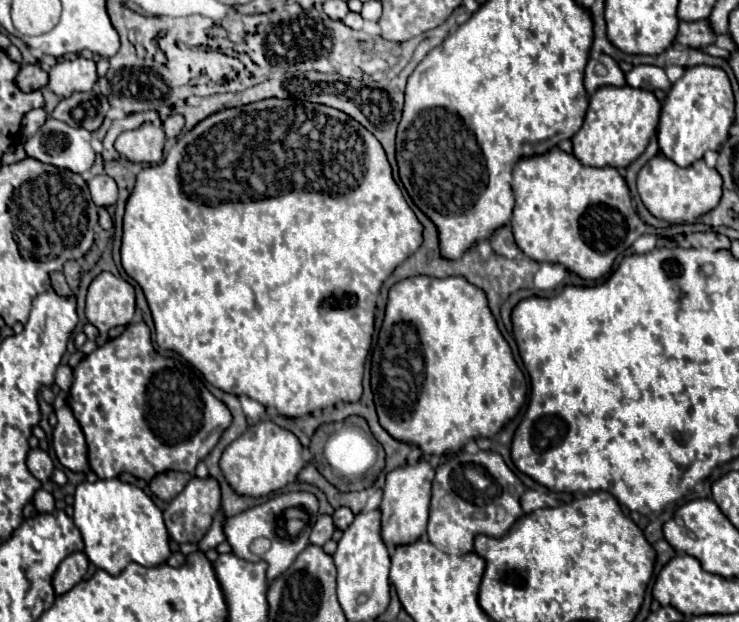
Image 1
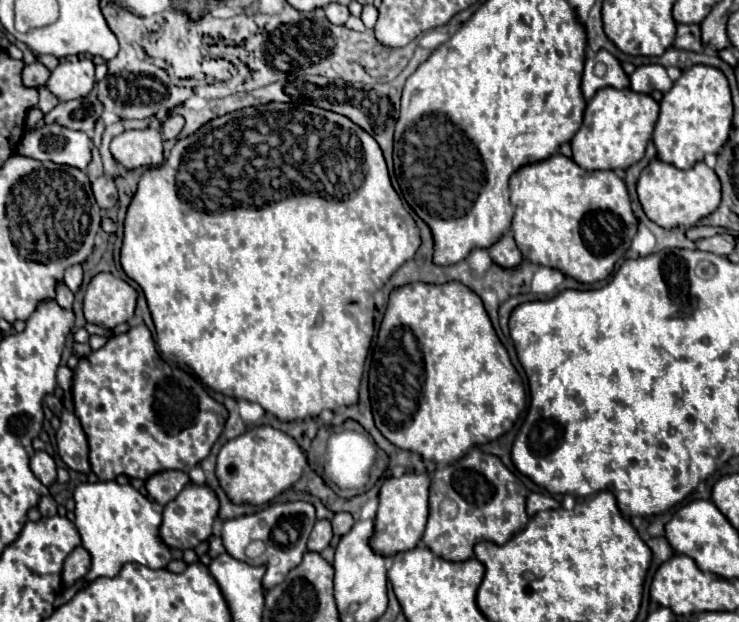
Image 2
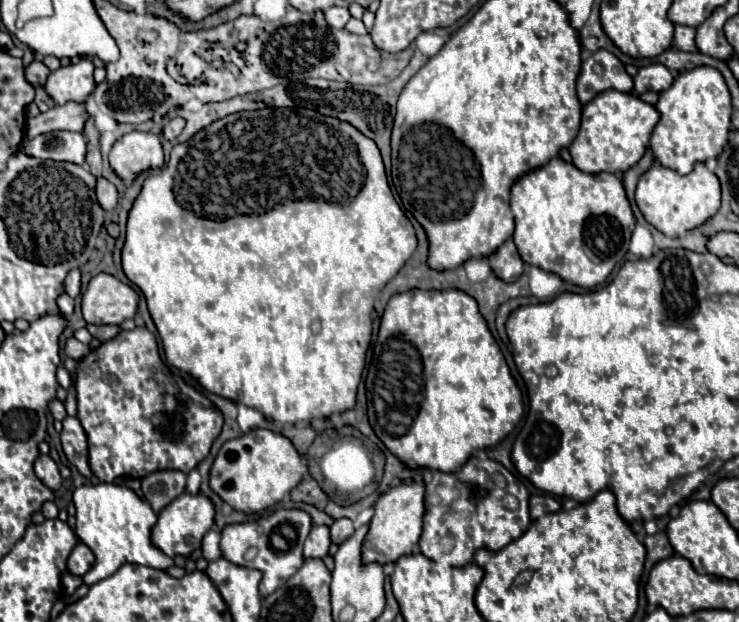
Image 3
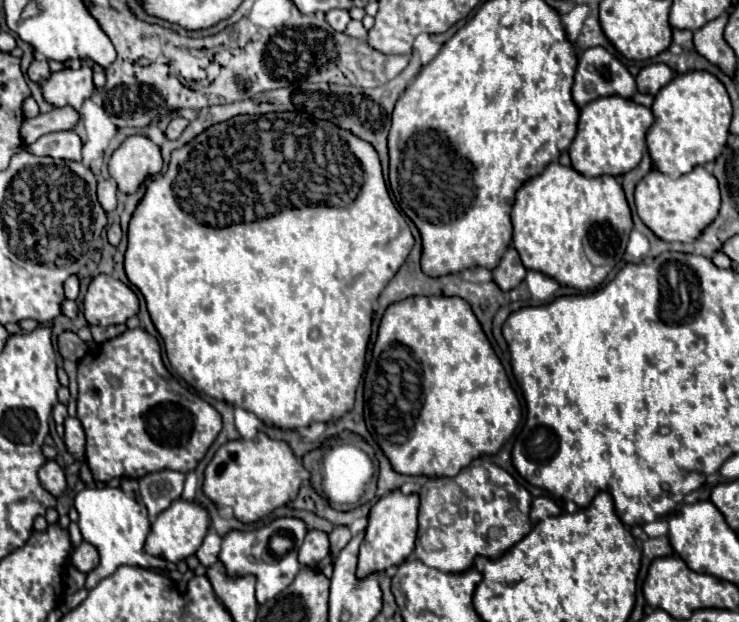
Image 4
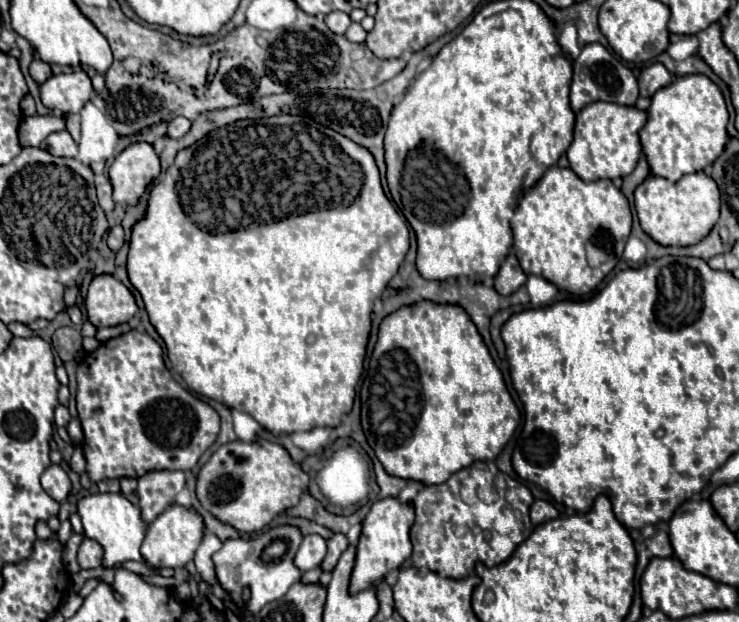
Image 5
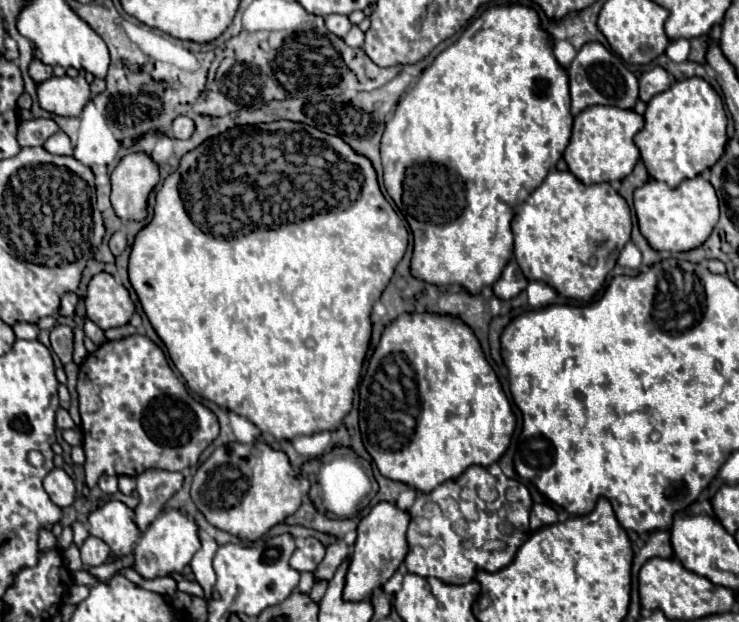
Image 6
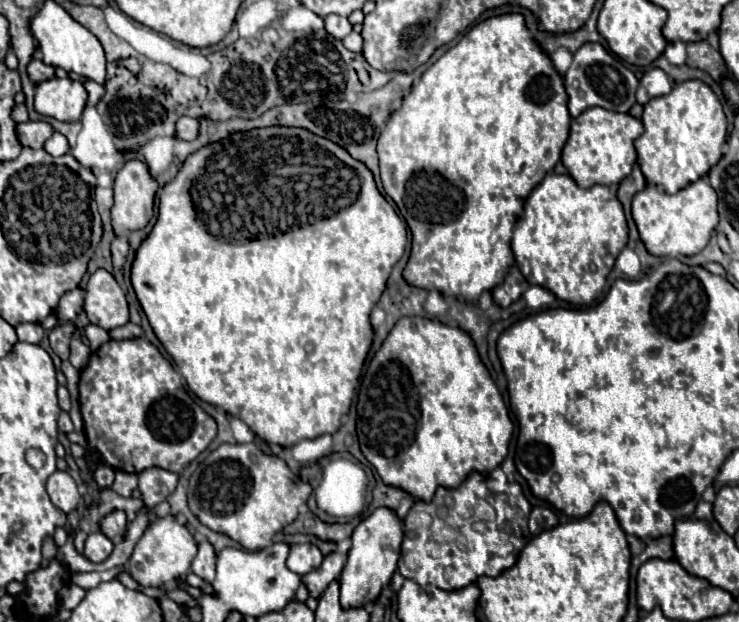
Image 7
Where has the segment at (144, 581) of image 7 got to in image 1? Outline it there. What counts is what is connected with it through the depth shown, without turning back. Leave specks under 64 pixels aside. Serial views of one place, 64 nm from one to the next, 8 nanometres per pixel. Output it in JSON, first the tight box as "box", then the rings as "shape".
{"box":[164,476,220,544],"shape":[[[212,476],[208,478],[192,478],[184,492],[172,500],[164,510],[164,522],[168,528],[168,534],[178,544],[182,542],[198,542],[210,528],[214,514],[220,510],[220,484]]]}

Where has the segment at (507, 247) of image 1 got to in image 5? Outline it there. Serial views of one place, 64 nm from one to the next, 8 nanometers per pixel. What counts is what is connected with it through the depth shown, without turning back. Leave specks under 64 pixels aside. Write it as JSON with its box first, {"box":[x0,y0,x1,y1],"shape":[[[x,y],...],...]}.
{"box":[494,252,526,294],"shape":[[[510,252],[506,256],[506,260],[502,262],[498,274],[494,276],[494,288],[500,292],[500,294],[512,294],[514,290],[518,290],[522,284],[526,282],[526,274],[524,270],[520,268],[518,260],[516,260],[516,254]]]}

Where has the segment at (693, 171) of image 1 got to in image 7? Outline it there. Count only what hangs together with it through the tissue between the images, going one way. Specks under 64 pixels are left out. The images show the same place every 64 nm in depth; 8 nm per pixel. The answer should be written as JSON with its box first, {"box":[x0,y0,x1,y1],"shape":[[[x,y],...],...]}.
{"box":[632,178,718,256],"shape":[[[702,178],[688,184],[676,194],[668,194],[664,192],[664,188],[648,184],[644,192],[638,192],[636,200],[632,200],[632,216],[638,226],[640,238],[650,254],[692,256],[708,244],[710,234],[718,224],[716,206],[718,206],[718,196],[712,190],[712,186]]]}

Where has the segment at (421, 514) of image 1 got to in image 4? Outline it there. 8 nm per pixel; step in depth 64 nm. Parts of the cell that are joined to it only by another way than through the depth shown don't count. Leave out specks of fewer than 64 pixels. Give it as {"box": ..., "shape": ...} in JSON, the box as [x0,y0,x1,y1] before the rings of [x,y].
{"box":[358,490,418,576],"shape":[[[394,490],[382,496],[370,510],[366,538],[360,544],[360,560],[358,560],[358,576],[368,576],[370,572],[384,572],[390,566],[398,566],[406,558],[412,556],[418,532],[418,494],[402,494]]]}

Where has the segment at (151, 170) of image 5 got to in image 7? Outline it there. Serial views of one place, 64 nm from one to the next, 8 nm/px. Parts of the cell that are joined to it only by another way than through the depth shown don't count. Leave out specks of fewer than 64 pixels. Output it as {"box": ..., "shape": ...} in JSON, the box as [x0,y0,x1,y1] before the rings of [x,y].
{"box":[112,160,158,232],"shape":[[[128,160],[114,180],[112,224],[114,232],[138,230],[148,224],[154,214],[154,194],[158,190],[156,178],[142,160]]]}

